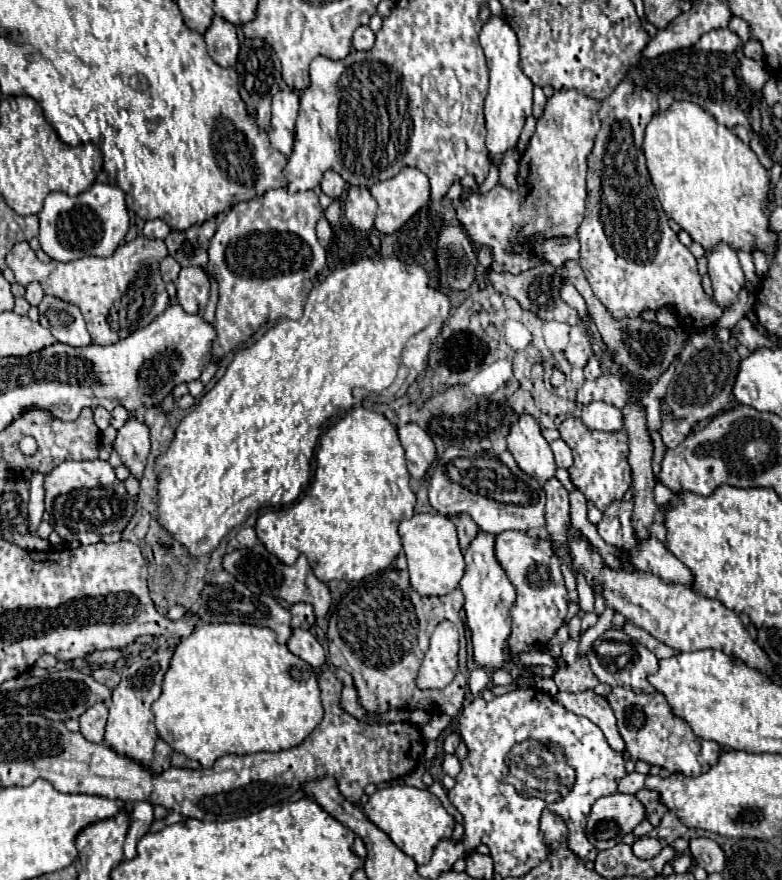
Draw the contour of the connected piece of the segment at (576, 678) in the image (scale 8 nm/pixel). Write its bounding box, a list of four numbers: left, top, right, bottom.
[553,656,599,692]

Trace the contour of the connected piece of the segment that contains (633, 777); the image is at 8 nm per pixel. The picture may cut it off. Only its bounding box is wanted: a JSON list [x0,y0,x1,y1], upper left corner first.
[619,772,645,794]

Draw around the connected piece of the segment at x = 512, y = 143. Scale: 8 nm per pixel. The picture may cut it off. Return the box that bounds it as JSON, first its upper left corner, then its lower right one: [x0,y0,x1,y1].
[481,16,533,166]

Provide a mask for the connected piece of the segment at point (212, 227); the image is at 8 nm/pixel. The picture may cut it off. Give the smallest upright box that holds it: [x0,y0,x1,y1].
[165,218,217,268]

